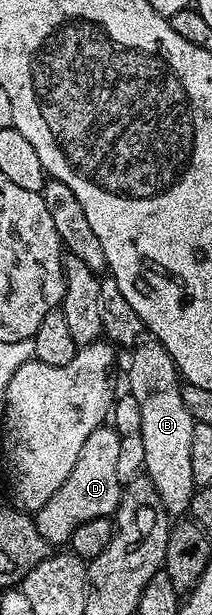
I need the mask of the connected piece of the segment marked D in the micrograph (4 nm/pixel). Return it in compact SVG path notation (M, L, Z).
M111 425L99 426L82 444L82 452L78 452L78 460L74 463L74 472L66 476L66 484L42 504L40 510L35 511L38 532L49 544L56 542L71 543L74 528L86 524L86 520L112 518L120 503L122 483L118 480L118 444L121 434Z

